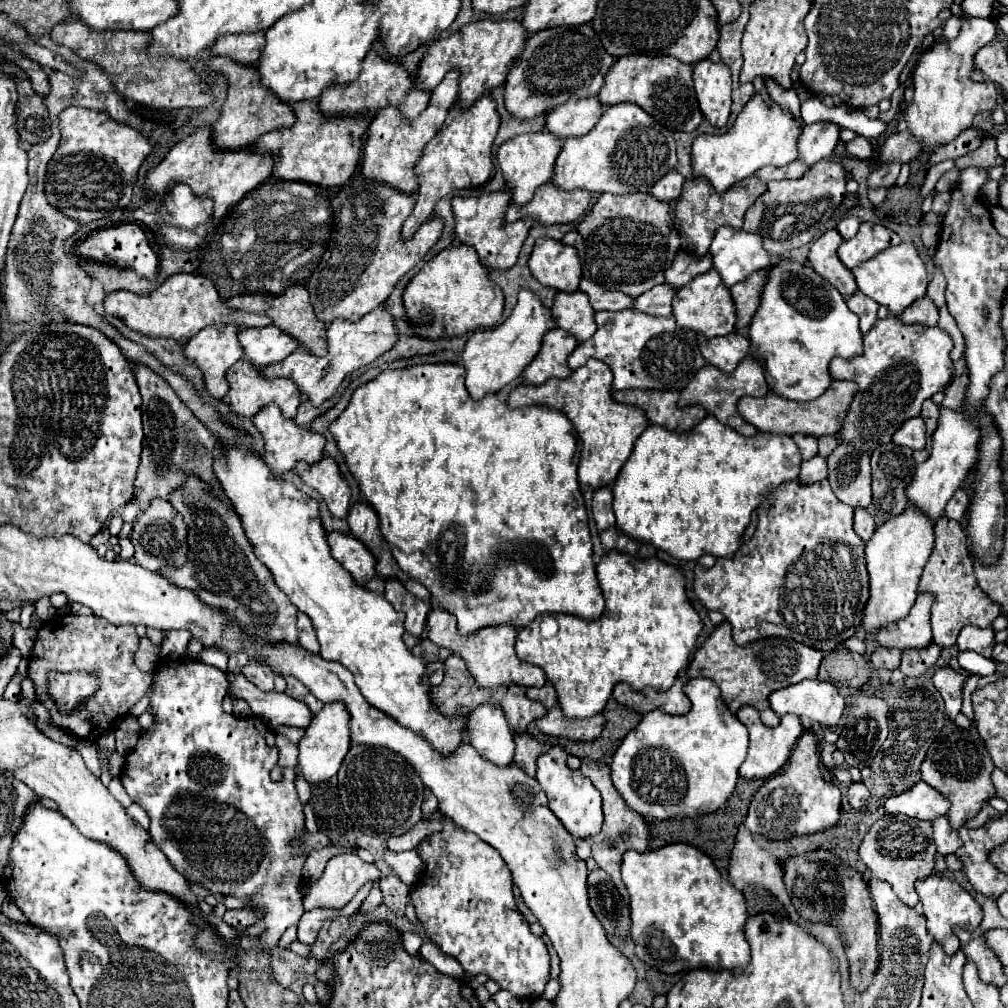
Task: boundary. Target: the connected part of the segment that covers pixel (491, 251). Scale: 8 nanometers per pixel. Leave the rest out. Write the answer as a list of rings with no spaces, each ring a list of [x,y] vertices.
[[[500,190],[494,194],[482,196],[456,196],[452,198],[452,212],[454,212],[454,236],[460,244],[474,246],[478,252],[480,262],[490,270],[510,270],[516,264],[518,252],[522,248],[522,240],[526,240],[530,230],[530,220],[518,220],[512,228],[502,228],[502,216],[510,206],[510,192]]]

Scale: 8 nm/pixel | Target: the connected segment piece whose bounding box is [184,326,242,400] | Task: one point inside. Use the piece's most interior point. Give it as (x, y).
(213, 350)

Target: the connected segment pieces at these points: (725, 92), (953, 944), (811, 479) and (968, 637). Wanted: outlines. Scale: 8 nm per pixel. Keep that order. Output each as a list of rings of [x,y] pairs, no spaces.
[[[700,60],[694,66],[694,90],[704,118],[712,126],[724,126],[730,116],[732,74],[724,64]]]
[[[928,876],[926,880],[918,880],[916,884],[916,892],[920,896],[920,902],[924,906],[924,916],[928,920],[928,932],[930,936],[944,948],[946,954],[956,954],[960,944],[958,944],[958,938],[954,936],[952,928],[954,926],[960,926],[964,930],[976,930],[982,922],[982,908],[980,904],[966,892],[962,890],[960,884],[948,880],[948,878],[942,878],[942,876]]]
[[[814,456],[814,458],[806,460],[806,462],[802,462],[802,466],[800,466],[800,474],[798,474],[796,480],[798,480],[800,484],[810,486],[810,484],[814,484],[814,482],[824,480],[826,476],[828,476],[826,460],[820,458],[820,456]]]
[[[966,626],[960,630],[956,646],[960,652],[964,650],[974,650],[986,658],[990,658],[992,648],[994,648],[994,630],[992,628],[974,628]]]

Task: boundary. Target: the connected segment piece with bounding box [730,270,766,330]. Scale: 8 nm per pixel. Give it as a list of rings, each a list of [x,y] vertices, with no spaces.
[[[766,270],[756,272],[754,276],[748,276],[746,280],[742,280],[742,284],[736,284],[734,288],[730,288],[734,306],[736,306],[736,330],[748,326],[758,308],[760,290],[764,284],[764,272]]]

